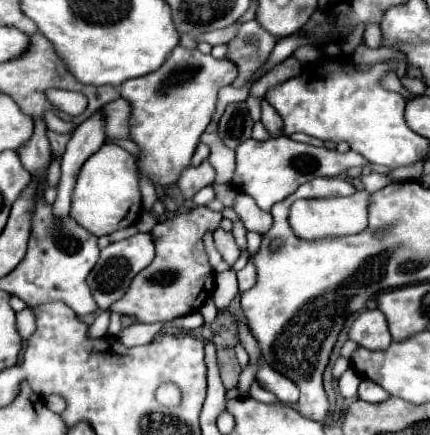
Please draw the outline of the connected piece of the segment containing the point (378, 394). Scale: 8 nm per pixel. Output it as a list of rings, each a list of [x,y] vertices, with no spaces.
[[[363,378],[361,386],[359,386],[359,398],[365,400],[365,402],[379,404],[379,402],[389,400],[391,396],[389,396],[389,392],[385,392],[379,384],[375,384],[375,382],[365,382],[365,378]]]

